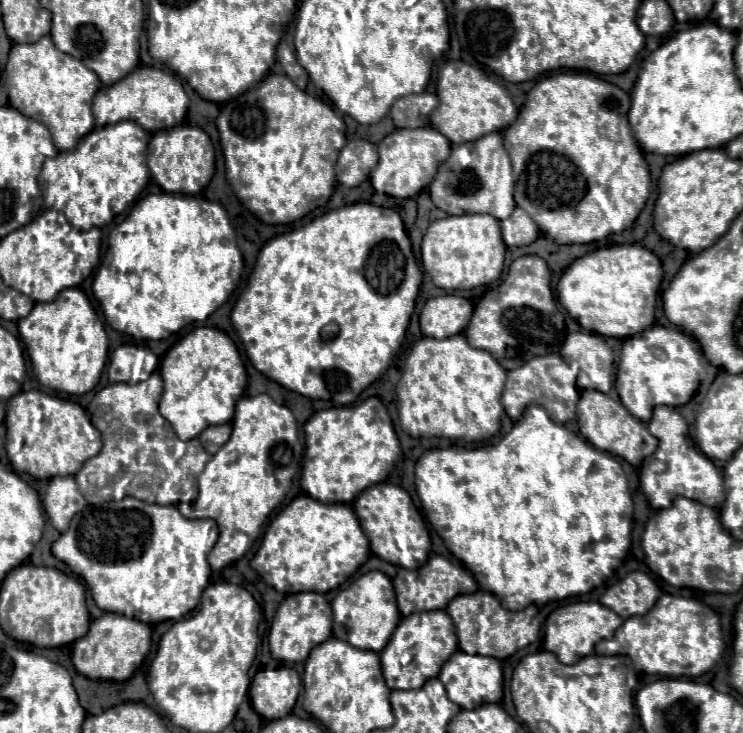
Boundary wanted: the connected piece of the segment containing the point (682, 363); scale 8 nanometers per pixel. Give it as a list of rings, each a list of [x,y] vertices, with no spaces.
[[[652,326],[641,334],[623,340],[616,390],[626,410],[634,418],[648,422],[652,416],[652,406],[686,404],[700,386],[700,370],[700,354],[694,346],[694,340],[688,334],[664,326]]]

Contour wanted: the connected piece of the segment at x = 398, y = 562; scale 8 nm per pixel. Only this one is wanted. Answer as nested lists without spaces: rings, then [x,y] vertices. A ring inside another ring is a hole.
[[[386,482],[370,486],[356,498],[356,502],[352,506],[360,520],[362,530],[366,532],[366,536],[370,540],[370,548],[378,558],[382,558],[394,566],[408,568],[408,570],[416,570],[428,560],[430,534],[428,534],[422,514],[418,512],[410,494],[404,488],[386,484]]]

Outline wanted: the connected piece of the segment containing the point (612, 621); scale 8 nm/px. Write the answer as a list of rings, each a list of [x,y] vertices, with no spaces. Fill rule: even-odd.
[[[578,602],[578,604],[564,604],[556,608],[548,620],[546,620],[546,634],[544,634],[544,648],[560,662],[564,664],[574,664],[584,656],[590,656],[594,652],[594,646],[602,638],[612,638],[614,630],[622,624],[624,620],[614,612],[608,610],[608,606],[602,606],[600,602]]]

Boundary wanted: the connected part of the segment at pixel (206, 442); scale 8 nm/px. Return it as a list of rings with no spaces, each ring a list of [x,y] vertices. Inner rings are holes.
[[[222,424],[222,426],[208,426],[198,438],[202,442],[202,446],[210,452],[216,454],[220,450],[220,446],[230,438],[232,426],[230,424]]]

